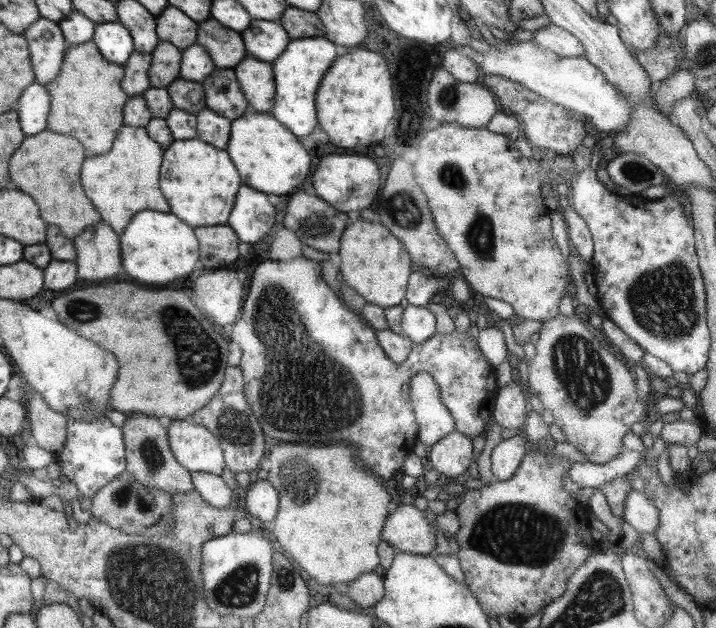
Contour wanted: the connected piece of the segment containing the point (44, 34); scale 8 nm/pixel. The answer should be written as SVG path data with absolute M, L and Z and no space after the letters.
M41 18L24 36L30 43L31 58L38 83L53 82L62 68L65 41L57 22Z

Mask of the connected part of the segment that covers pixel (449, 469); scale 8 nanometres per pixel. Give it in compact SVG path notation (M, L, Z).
M453 431L429 448L432 469L450 478L462 476L471 464L471 440Z

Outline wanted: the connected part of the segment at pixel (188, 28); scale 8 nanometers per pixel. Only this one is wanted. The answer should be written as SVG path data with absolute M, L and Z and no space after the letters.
M170 4L157 16L159 40L174 43L180 51L196 43L197 28L197 23Z

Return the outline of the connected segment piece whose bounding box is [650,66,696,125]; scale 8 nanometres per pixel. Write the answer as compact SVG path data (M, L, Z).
M681 66L677 67L667 78L660 80L658 86L651 86L650 92L655 109L666 116L671 124L677 125L677 119L672 115L675 101L694 96L695 81L696 76Z

